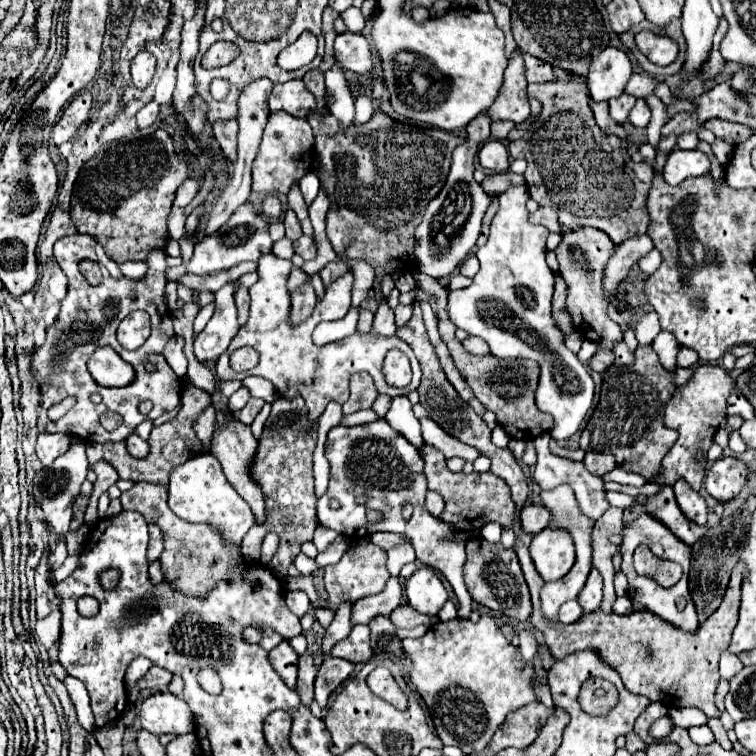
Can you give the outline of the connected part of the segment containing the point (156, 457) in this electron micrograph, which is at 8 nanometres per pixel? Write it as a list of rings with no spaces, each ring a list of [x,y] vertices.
[[[188,383],[182,393],[182,405],[180,405],[178,415],[172,421],[152,429],[150,439],[148,439],[150,455],[146,459],[134,459],[126,449],[126,441],[120,441],[120,443],[104,445],[104,461],[108,461],[118,471],[120,479],[124,479],[124,481],[148,481],[148,483],[156,483],[156,485],[168,485],[170,471],[174,467],[178,467],[180,463],[188,461],[190,457],[194,457],[198,453],[204,453],[204,445],[200,443],[200,439],[196,437],[196,431],[194,431],[194,421],[210,405],[212,405],[212,395],[206,393],[204,389]]]

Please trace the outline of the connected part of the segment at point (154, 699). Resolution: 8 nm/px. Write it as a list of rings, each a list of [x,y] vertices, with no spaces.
[[[154,693],[140,707],[140,721],[154,735],[186,735],[194,731],[194,715],[184,699],[172,693]]]

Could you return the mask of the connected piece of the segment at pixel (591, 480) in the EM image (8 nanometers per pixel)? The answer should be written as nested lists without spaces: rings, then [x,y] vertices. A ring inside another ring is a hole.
[[[544,433],[544,435],[540,435],[540,437],[534,439],[536,451],[538,451],[538,463],[536,463],[536,469],[534,469],[536,483],[540,485],[540,489],[554,489],[560,483],[570,485],[574,489],[574,493],[576,493],[578,509],[582,511],[582,515],[586,515],[590,521],[598,521],[604,515],[604,511],[610,507],[608,499],[606,499],[606,491],[604,491],[602,479],[596,477],[596,475],[592,475],[590,471],[586,471],[586,467],[582,463],[576,463],[576,461],[570,461],[570,459],[552,455],[550,449],[548,449],[548,441],[550,441],[548,433]]]

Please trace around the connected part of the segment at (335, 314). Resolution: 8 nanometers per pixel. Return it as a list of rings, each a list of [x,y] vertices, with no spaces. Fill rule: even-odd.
[[[274,253],[262,255],[258,261],[258,281],[250,287],[250,319],[246,325],[240,327],[238,335],[232,339],[228,351],[216,361],[216,377],[220,381],[230,381],[230,379],[244,379],[248,375],[260,375],[268,381],[274,383],[276,391],[282,397],[294,397],[294,395],[302,395],[306,401],[306,407],[310,411],[310,419],[318,419],[328,401],[338,401],[338,403],[346,403],[350,397],[350,377],[354,373],[370,373],[374,379],[374,385],[378,389],[378,395],[388,395],[388,397],[398,397],[398,395],[408,395],[410,391],[414,391],[420,385],[420,365],[412,353],[412,349],[408,347],[408,343],[404,343],[398,337],[374,337],[370,333],[354,333],[352,337],[328,343],[328,345],[314,345],[312,341],[312,331],[320,321],[334,321],[334,319],[342,319],[348,309],[350,309],[350,293],[352,293],[352,283],[354,283],[354,275],[348,271],[342,277],[338,277],[330,287],[326,287],[324,297],[318,301],[316,311],[312,313],[312,317],[300,325],[290,325],[288,323],[288,315],[290,315],[290,297],[288,297],[288,289],[286,289],[286,279],[290,275],[292,269],[292,261],[288,259],[280,259]],[[250,345],[260,353],[260,361],[254,369],[238,373],[228,365],[228,357],[234,349]],[[390,349],[400,349],[402,353],[408,355],[410,365],[412,365],[412,381],[408,383],[408,387],[404,389],[396,389],[396,387],[388,387],[384,383],[382,377],[382,359]]]

